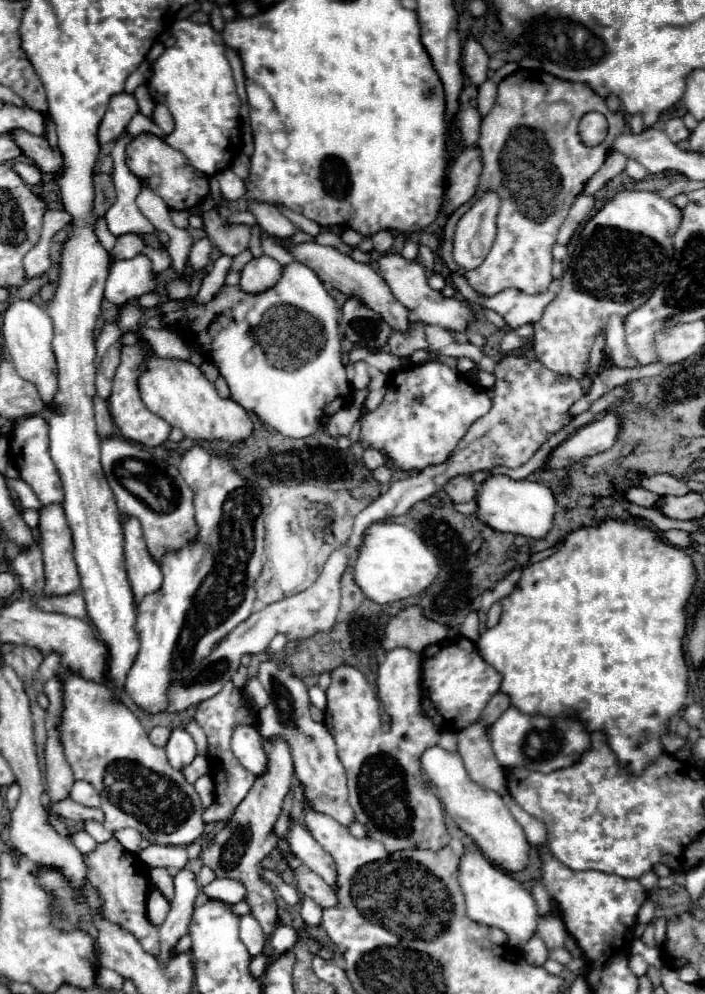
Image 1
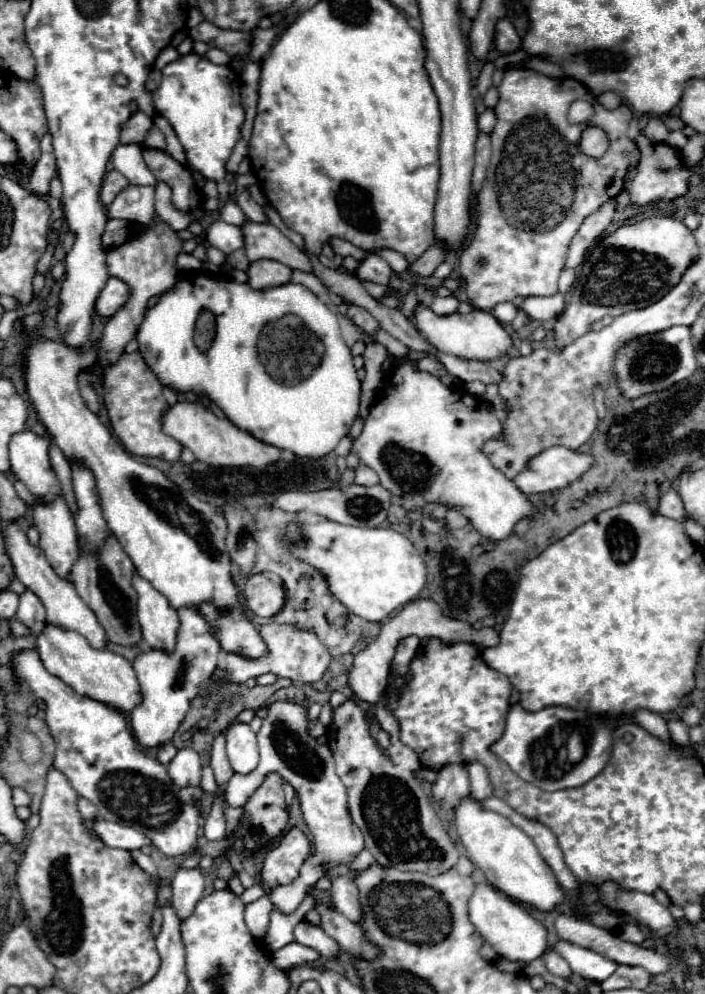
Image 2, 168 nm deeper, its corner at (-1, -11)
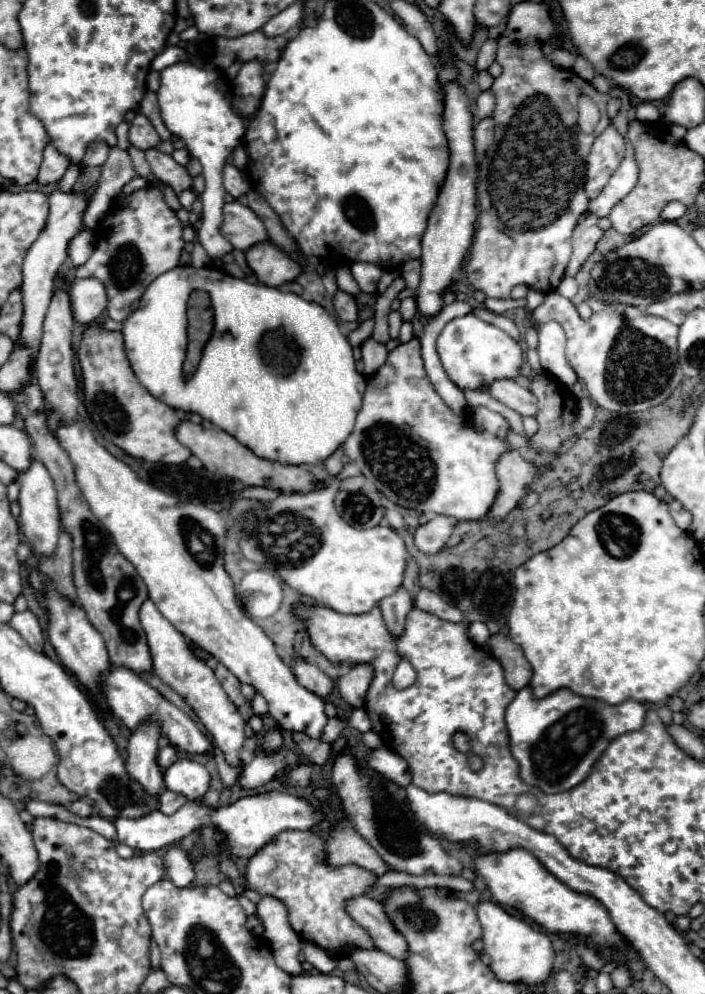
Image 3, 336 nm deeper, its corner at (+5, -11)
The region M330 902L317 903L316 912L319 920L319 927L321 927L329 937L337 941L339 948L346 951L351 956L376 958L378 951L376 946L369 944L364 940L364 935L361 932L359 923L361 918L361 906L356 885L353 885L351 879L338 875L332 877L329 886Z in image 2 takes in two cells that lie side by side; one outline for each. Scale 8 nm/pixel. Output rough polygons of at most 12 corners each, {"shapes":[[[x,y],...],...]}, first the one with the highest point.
{"shapes":[[[338,875],[329,886],[330,904],[349,921],[359,923],[356,885]],[[330,902],[315,906],[319,927],[351,956],[376,958],[357,923]]]}

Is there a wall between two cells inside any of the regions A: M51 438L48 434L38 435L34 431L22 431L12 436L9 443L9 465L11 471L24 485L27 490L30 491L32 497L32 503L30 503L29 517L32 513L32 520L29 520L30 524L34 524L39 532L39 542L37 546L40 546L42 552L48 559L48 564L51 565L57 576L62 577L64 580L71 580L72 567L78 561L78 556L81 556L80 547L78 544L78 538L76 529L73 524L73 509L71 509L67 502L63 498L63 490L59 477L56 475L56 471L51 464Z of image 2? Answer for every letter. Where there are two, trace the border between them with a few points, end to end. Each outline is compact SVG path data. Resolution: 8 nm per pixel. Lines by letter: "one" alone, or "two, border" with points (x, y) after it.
A: two, border (62, 496), (60, 495), (50, 503), (39, 503), (31, 507)

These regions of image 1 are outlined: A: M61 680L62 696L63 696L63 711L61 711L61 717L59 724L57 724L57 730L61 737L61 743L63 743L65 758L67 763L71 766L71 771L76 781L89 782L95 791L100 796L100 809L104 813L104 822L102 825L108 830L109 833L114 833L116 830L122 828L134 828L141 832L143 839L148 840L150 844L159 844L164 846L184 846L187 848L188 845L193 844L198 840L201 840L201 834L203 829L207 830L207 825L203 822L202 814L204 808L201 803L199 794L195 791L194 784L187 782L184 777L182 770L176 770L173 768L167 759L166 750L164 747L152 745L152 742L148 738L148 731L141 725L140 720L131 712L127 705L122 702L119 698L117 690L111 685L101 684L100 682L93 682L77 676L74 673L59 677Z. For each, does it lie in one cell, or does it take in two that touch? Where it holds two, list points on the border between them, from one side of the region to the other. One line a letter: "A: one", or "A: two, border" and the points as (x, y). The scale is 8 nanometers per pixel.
A: one

